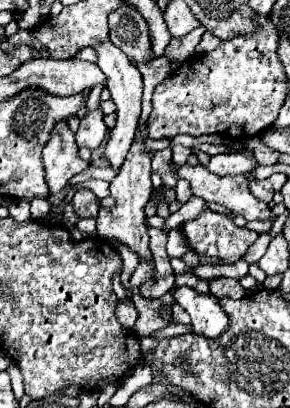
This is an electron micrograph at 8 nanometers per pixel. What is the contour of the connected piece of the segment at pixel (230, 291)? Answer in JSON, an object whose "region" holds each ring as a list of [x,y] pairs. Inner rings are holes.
{"region":[[[217,276],[217,278],[209,278],[207,280],[211,294],[217,298],[243,298],[247,296],[247,290],[239,284],[239,280],[233,278],[225,278],[225,276]]]}

